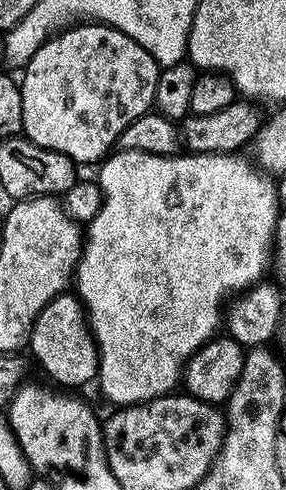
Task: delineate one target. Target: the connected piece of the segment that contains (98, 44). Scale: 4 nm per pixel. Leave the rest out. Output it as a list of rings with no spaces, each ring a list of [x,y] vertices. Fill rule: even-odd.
[[[103,23],[84,24],[88,25],[80,25],[77,29],[68,27],[49,36],[29,59],[19,78],[22,91],[23,136],[38,147],[58,151],[81,166],[88,165],[91,161],[103,162],[125,127],[134,123],[138,115],[153,108],[155,88],[158,87],[162,70],[137,41],[130,39],[130,35]]]

